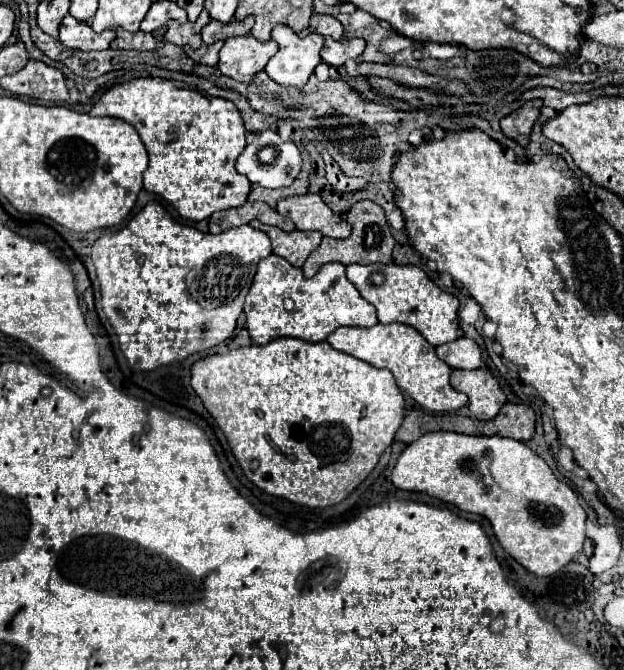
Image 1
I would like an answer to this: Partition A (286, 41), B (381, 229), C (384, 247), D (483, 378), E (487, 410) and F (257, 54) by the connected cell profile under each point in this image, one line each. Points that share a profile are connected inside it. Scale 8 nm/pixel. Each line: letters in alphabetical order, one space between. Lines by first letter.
A
B C
D E
F

